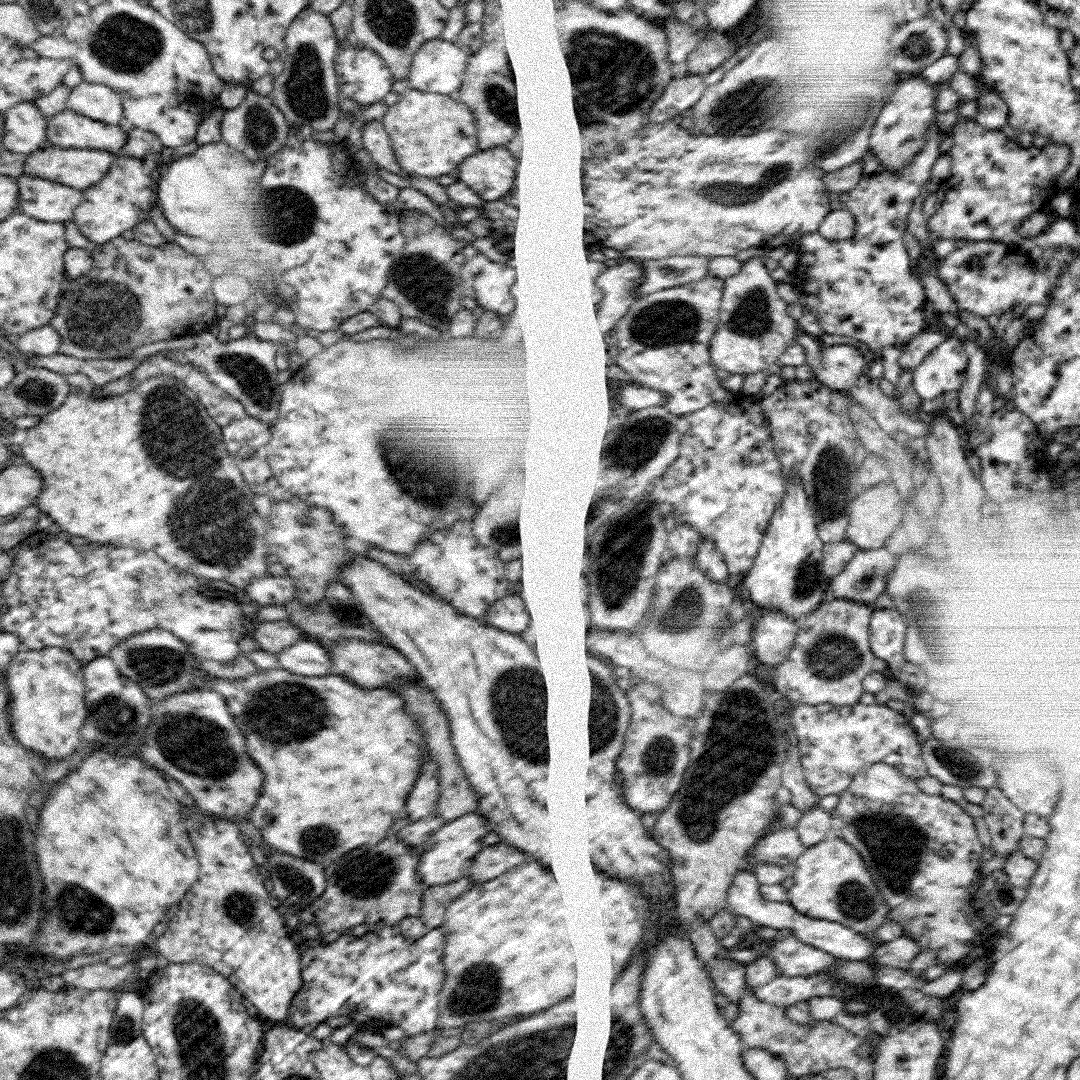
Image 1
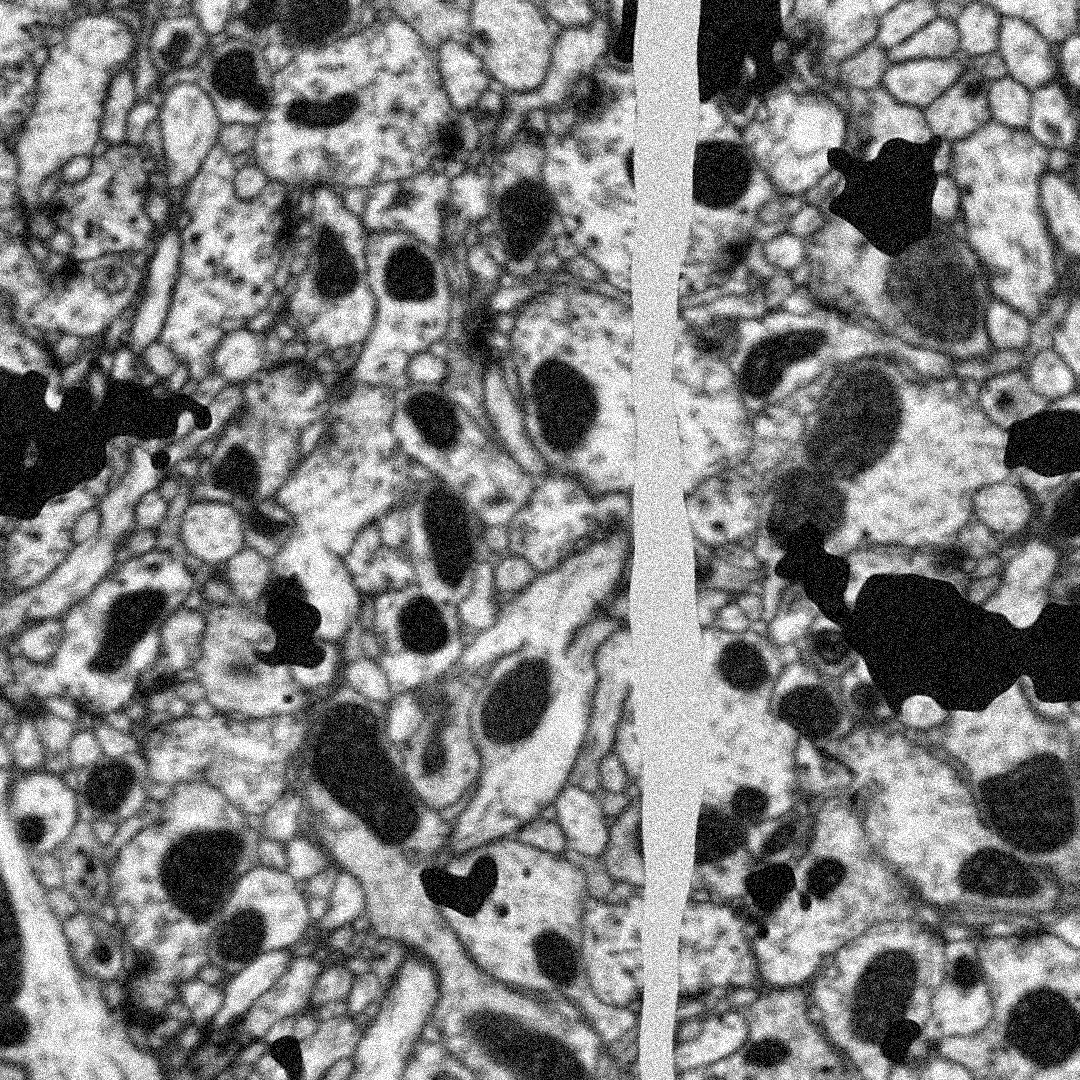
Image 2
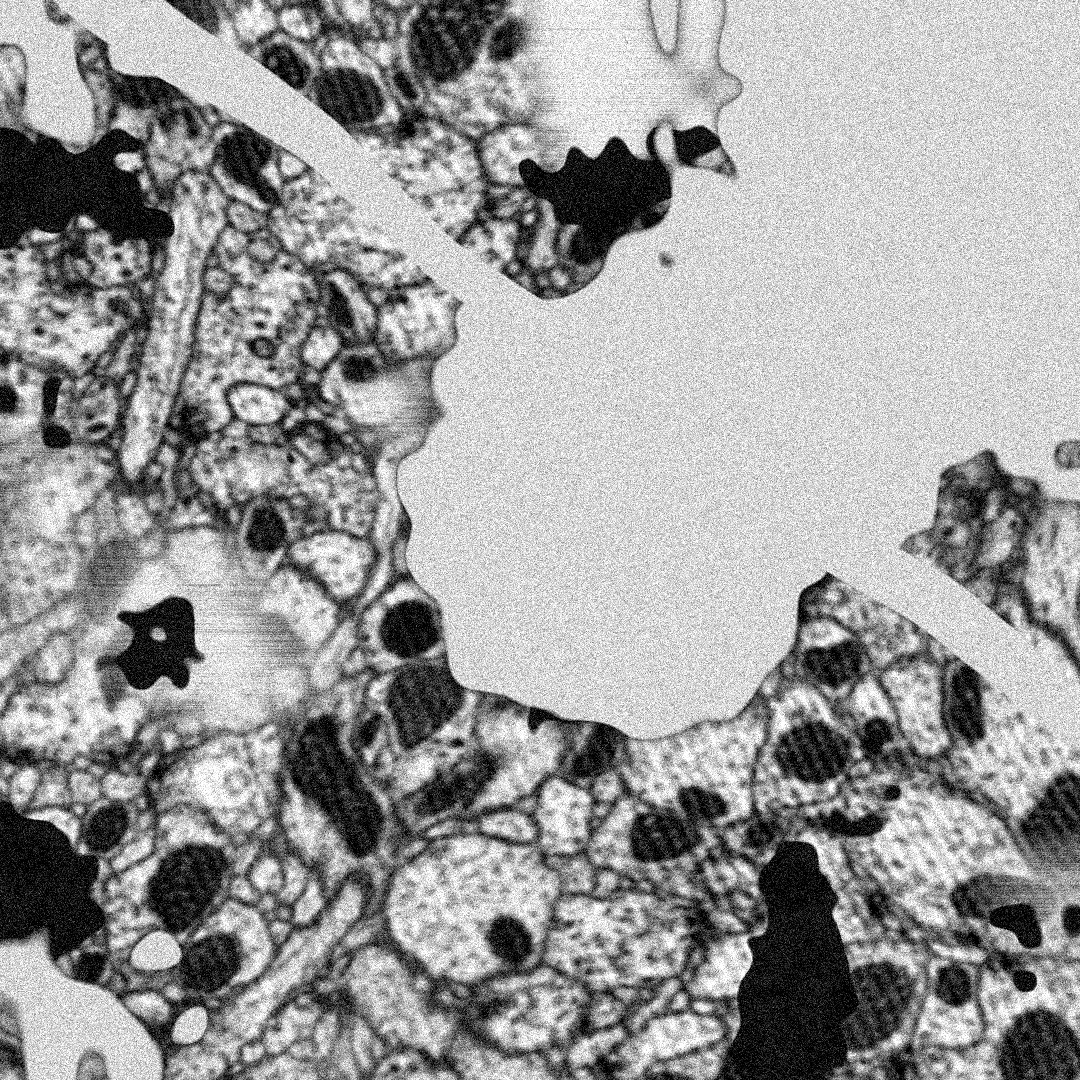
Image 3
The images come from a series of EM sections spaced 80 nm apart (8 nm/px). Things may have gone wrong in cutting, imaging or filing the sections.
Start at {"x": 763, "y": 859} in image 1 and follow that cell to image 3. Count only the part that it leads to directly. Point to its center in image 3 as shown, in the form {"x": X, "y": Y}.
{"x": 268, "y": 875}

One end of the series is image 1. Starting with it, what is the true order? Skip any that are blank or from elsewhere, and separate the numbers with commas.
1, 2, 3

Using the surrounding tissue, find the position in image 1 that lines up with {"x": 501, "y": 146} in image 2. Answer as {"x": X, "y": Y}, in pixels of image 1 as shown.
{"x": 447, "y": 229}

